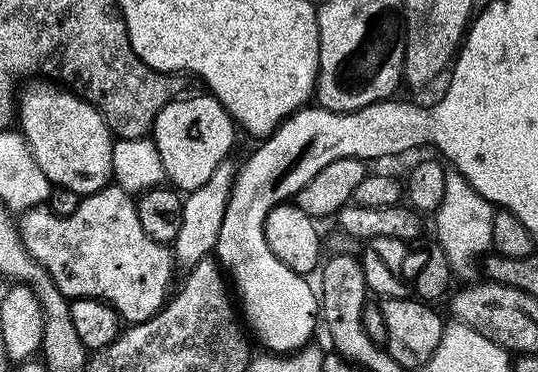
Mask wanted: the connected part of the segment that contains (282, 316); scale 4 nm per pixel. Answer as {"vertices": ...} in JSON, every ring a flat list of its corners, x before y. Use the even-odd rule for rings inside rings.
{"vertices":[[382,100,360,110,345,112,330,111,317,105,298,108,275,128,273,134,261,142,263,144,247,159,242,169,240,167,237,170,214,255,235,289,247,326,252,331,254,329,264,343,265,350,273,354,293,354,303,350,311,342,310,337,316,323,318,327,320,311,320,301,315,288,313,287,313,291,309,284,310,281,284,265,268,247,264,238,264,221,268,213,276,204,297,196,304,185,332,161,352,158,373,161,394,157,415,147,416,141,412,137,412,113,416,110,415,104,396,100]]}

